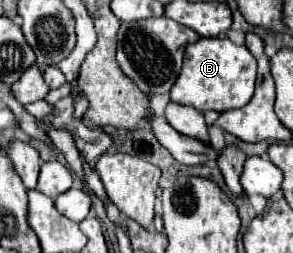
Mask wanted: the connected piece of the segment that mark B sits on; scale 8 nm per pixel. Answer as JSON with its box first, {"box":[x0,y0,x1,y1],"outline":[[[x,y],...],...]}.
{"box":[171,37,257,113],"outline":[[[229,37],[199,39],[187,47],[183,69],[171,89],[171,101],[195,107],[197,111],[215,109],[219,113],[247,105],[255,89],[257,63],[245,45],[235,45]]]}

